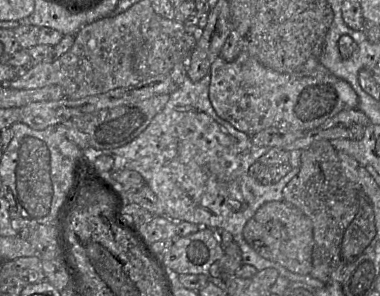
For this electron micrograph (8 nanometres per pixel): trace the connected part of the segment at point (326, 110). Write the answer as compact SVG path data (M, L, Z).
M242 50L231 62L218 56L211 64L209 74L209 99L214 111L249 136L269 127L309 131L342 110L358 108L358 95L351 85L320 63L312 74L296 76L269 69Z

